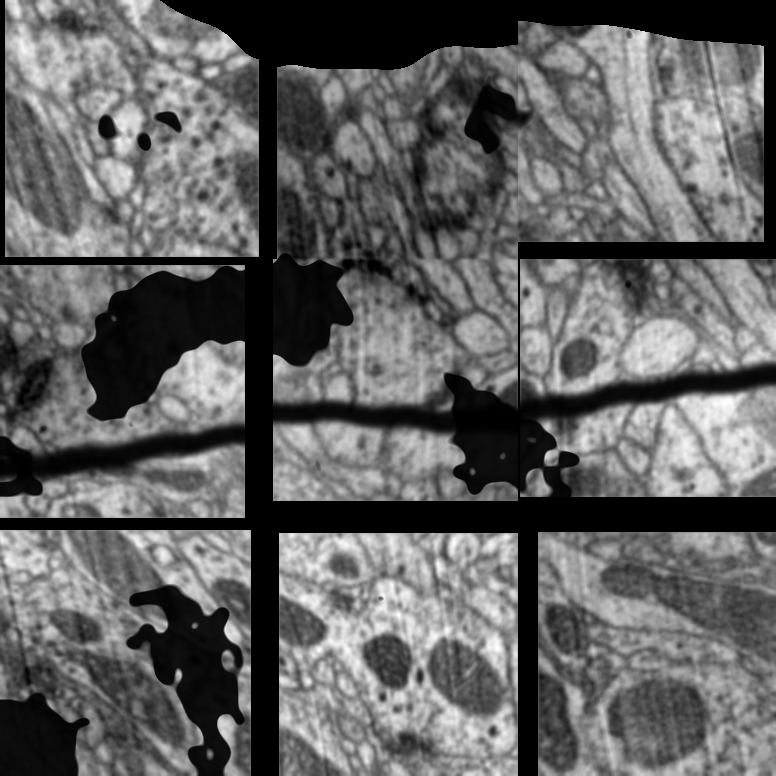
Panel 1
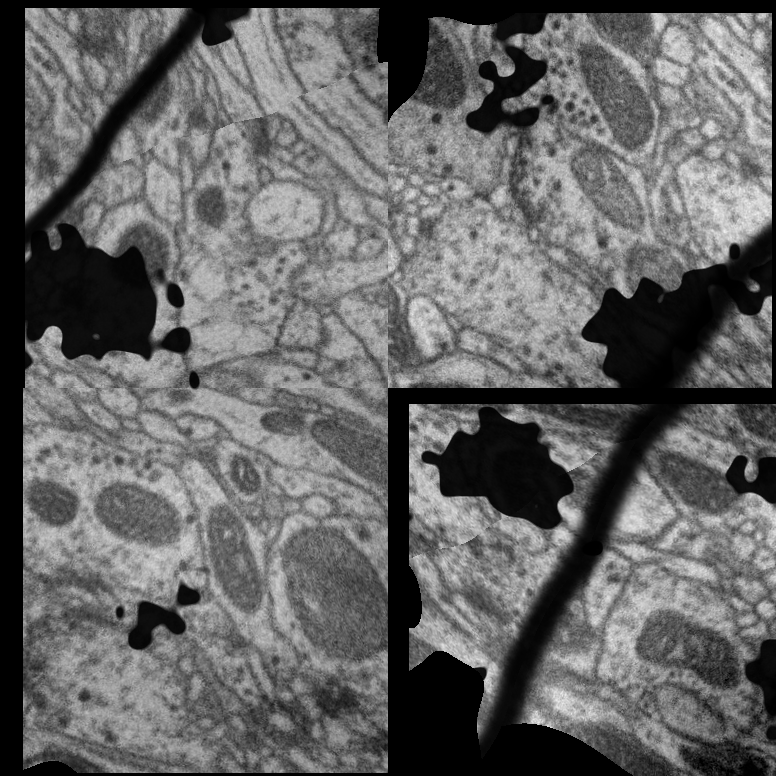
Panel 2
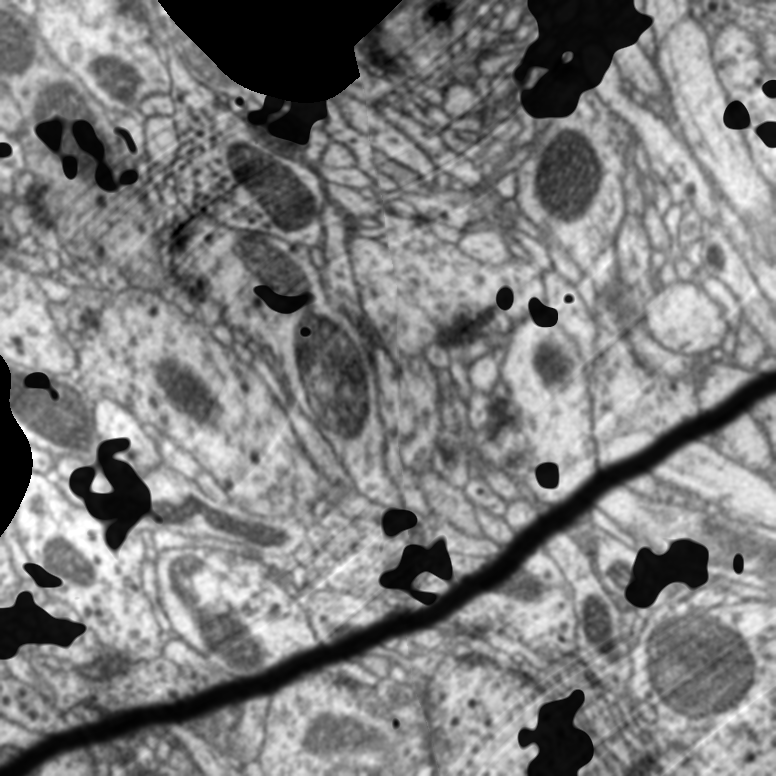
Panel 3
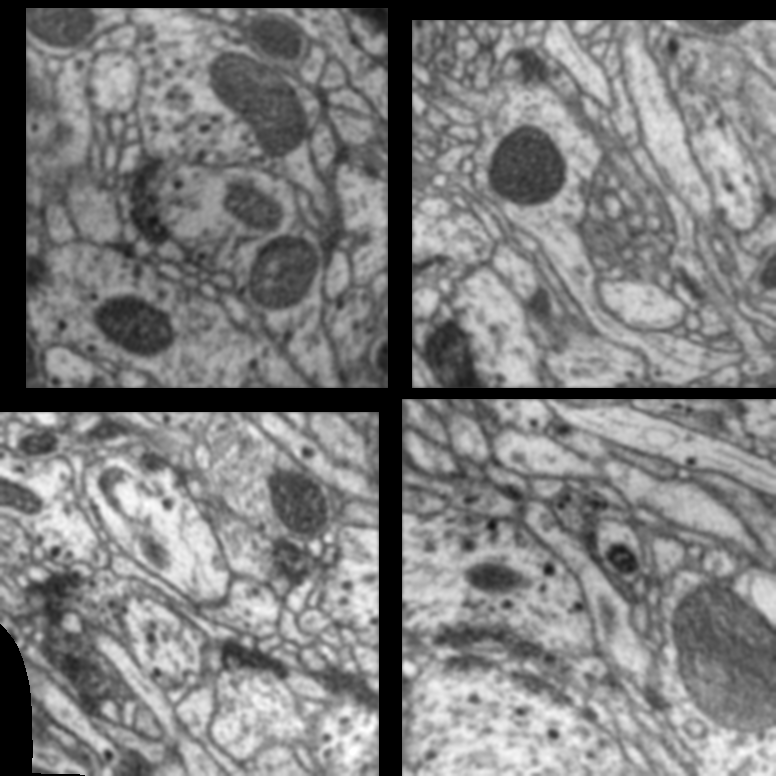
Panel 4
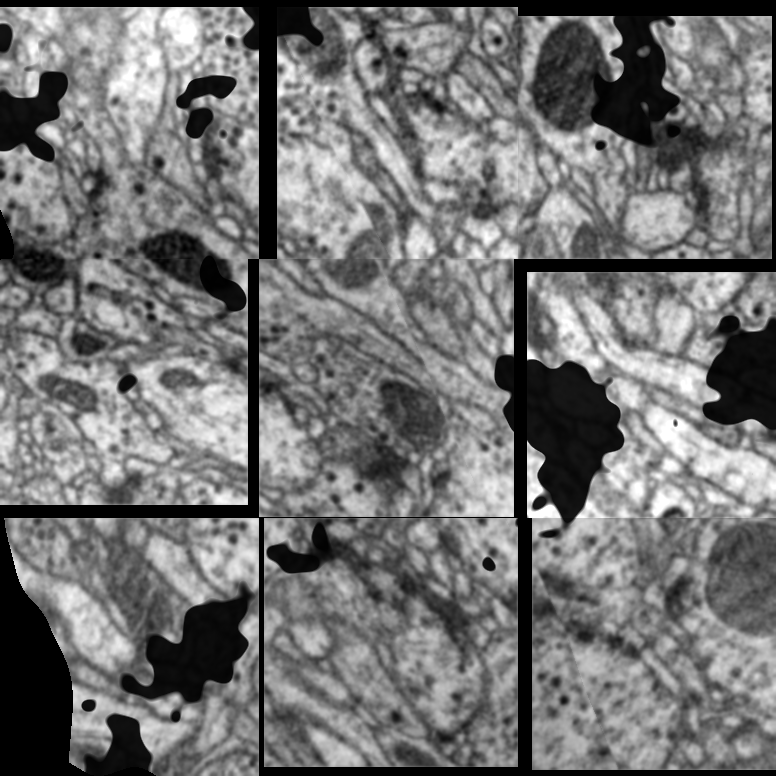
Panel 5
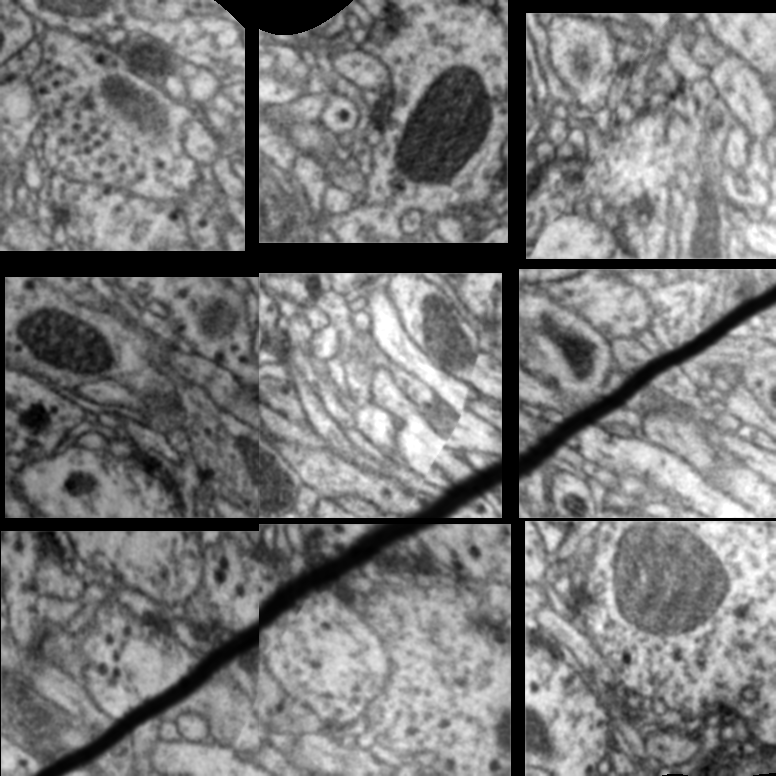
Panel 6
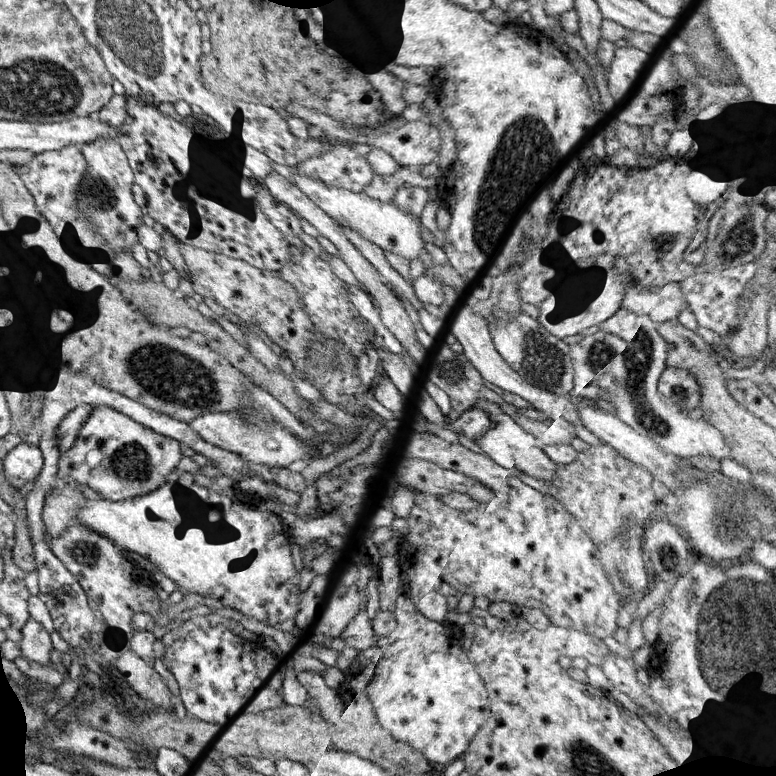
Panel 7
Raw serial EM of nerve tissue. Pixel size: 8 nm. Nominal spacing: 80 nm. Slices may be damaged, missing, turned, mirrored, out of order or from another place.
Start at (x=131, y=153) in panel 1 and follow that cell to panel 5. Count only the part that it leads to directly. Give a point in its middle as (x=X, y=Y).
(x=180, y=31)

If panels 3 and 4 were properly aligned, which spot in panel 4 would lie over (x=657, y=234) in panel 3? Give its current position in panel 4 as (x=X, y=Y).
(x=622, y=238)

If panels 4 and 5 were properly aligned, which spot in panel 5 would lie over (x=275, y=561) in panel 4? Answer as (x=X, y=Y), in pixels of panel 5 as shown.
(x=385, y=465)

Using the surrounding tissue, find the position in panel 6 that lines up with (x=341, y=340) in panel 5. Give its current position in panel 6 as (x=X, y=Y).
(x=211, y=400)

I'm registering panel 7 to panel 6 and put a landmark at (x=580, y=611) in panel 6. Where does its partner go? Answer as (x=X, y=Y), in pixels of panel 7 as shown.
(x=662, y=677)

